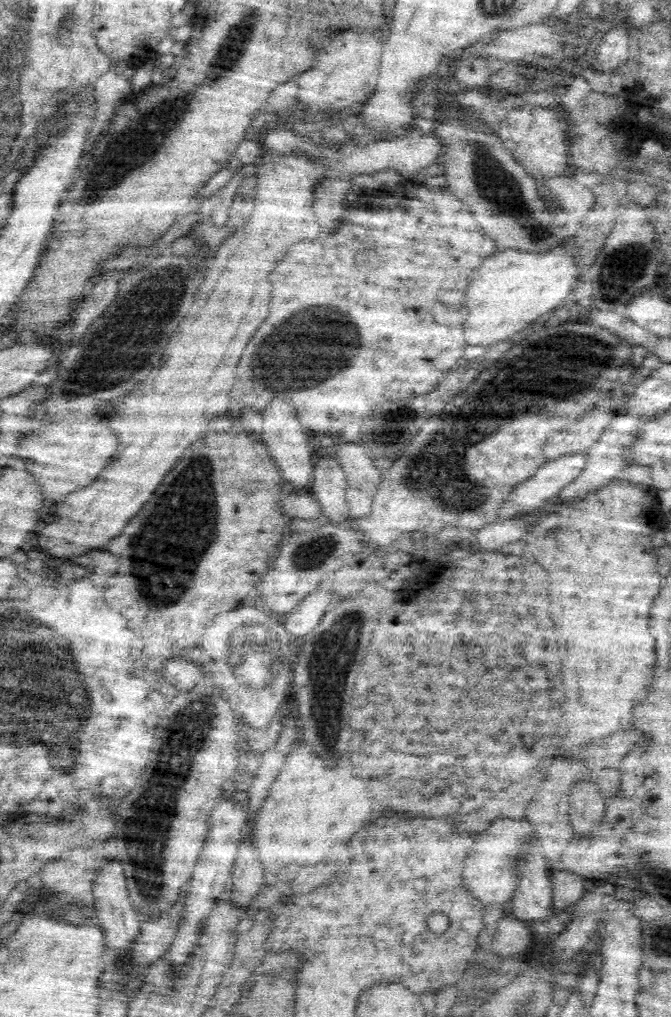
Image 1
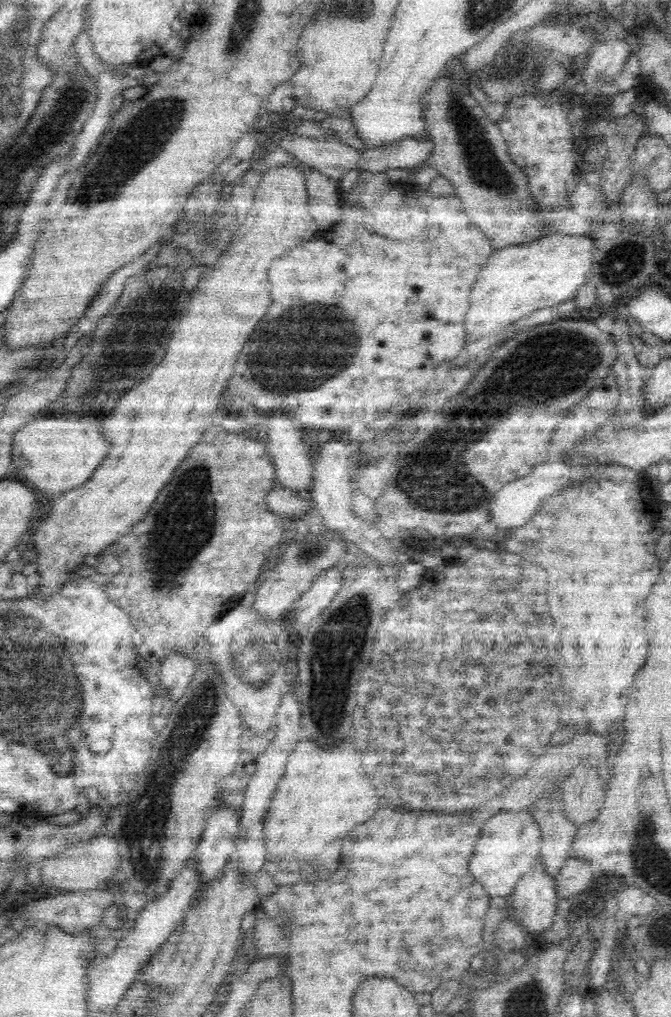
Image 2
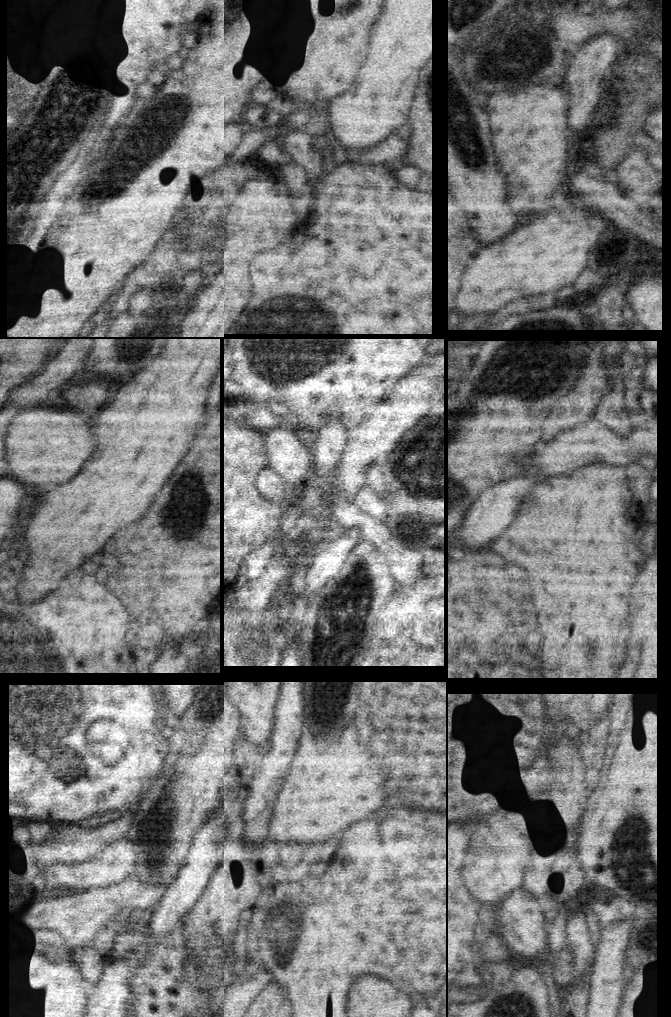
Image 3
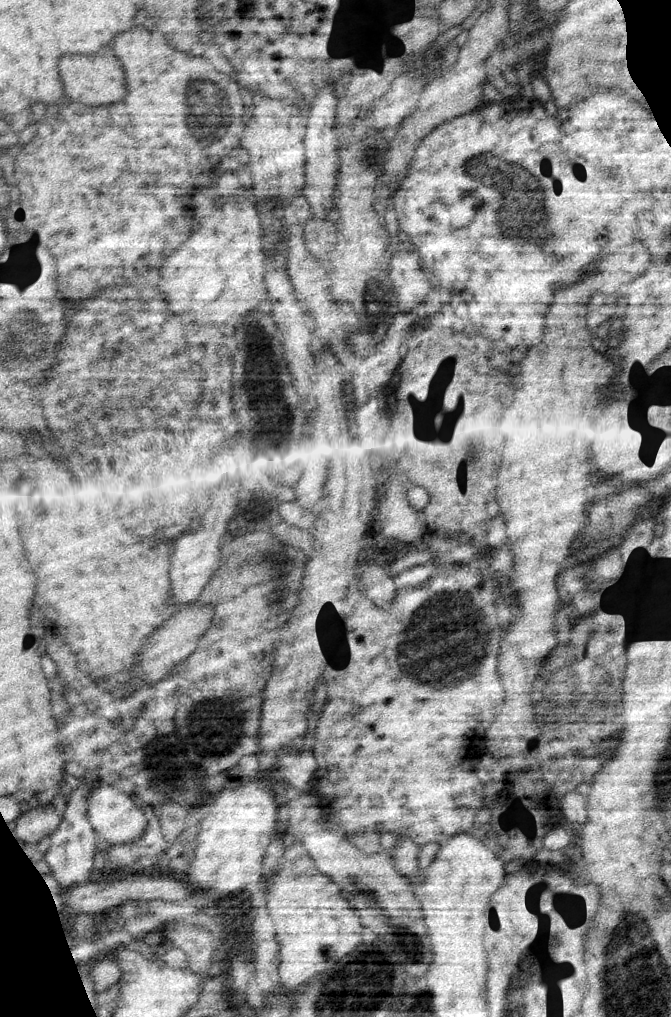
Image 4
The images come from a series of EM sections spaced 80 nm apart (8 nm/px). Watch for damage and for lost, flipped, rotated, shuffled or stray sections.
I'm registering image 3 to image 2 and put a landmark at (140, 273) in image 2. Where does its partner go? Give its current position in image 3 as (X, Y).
(147, 271)

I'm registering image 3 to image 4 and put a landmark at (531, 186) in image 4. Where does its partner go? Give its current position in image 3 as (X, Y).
(27, 726)

